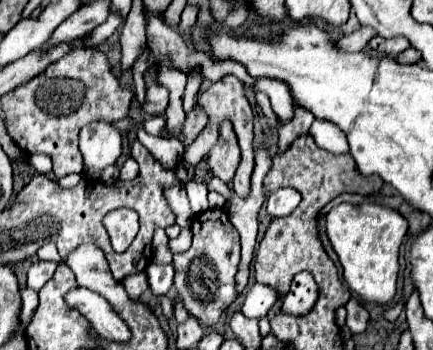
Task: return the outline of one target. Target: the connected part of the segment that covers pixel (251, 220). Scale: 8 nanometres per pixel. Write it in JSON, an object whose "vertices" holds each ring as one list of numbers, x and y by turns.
{"vertices":[[262,147,258,153,256,153,256,167,254,167,254,173,252,173,252,187,250,187,250,193,248,197,238,197,234,195,232,191,226,191,226,183,222,183,220,179,212,177,208,181,208,189,214,189,218,191,220,195,224,195,224,199,228,201,228,215,230,215,230,221,234,223,234,227,238,229,240,233,240,241,242,241,242,259,240,259,240,267,238,267,238,275,236,275,236,287,238,287,238,295,242,295,244,287,248,285,248,277,250,277,250,261,252,261,252,255,254,255,254,247,256,247,256,235,258,235,258,211,264,203,264,187,262,187,262,181,266,177,266,173,270,171,272,167,272,161,266,153,266,149]]}

